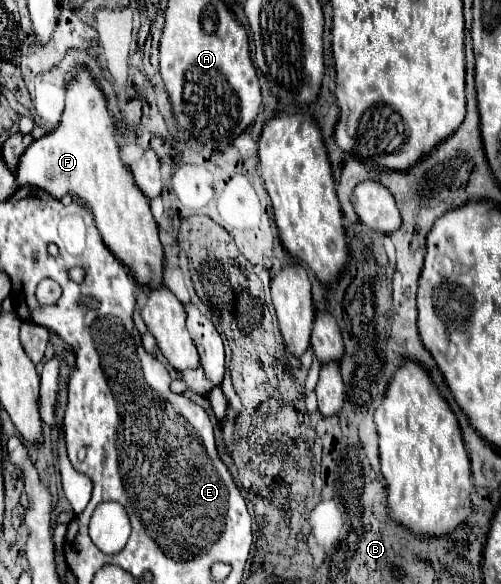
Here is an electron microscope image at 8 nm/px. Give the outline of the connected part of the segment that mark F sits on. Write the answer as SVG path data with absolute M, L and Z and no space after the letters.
M69 80L67 84L67 98L65 98L65 112L57 126L57 130L49 132L47 136L35 140L23 154L17 170L17 182L21 186L37 186L47 190L53 198L63 198L63 194L77 194L87 202L91 208L97 228L103 234L105 244L109 250L127 266L131 268L131 276L137 284L147 288L163 286L163 246L159 242L159 230L153 220L149 200L141 196L141 190L133 184L133 176L119 160L119 146L115 142L115 126L113 118L107 110L105 96L97 96L93 88L89 88L93 80Z

